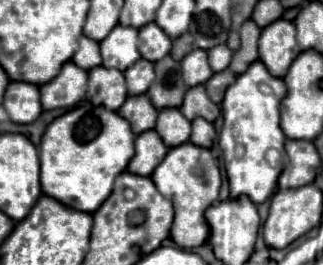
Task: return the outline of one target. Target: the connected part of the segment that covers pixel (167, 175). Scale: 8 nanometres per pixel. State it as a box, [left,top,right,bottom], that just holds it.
[152,143,220,249]

